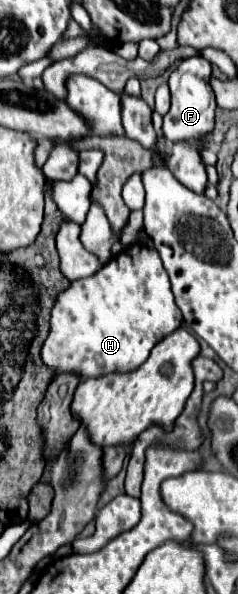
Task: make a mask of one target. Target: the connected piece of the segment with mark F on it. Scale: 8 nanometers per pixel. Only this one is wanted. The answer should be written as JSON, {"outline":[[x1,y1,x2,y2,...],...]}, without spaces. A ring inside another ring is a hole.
{"outline":[[188,57,182,59,180,65,172,71,170,75,170,95,172,95,172,105,170,111,164,115,164,137,168,141,184,141,184,139,200,139,214,127,214,109,216,109,216,99,214,91,210,87,210,75,212,67,206,59,202,57]]}

